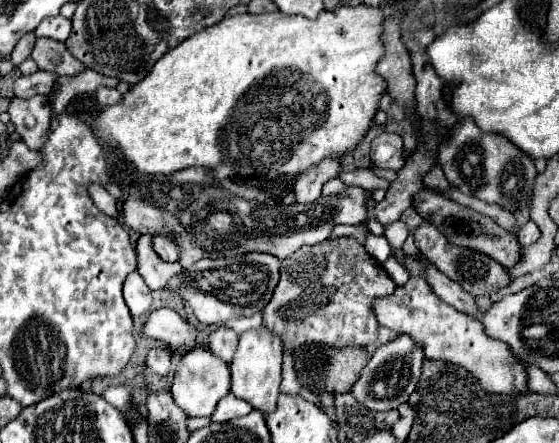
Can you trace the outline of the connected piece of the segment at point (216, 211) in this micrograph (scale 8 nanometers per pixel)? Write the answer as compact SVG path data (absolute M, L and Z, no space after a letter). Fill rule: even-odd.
M187 168L173 174L145 174L141 176L129 190L129 198L123 202L123 222L145 234L167 234L177 238L179 250L179 262L183 268L191 268L193 262L205 258L205 256L239 256L245 252L269 252L277 256L279 260L287 258L295 250L299 250L305 244L319 244L325 242L333 228L337 224L363 224L367 220L367 208L365 202L373 198L373 190L365 190L359 186L347 186L341 194L321 196L313 204L305 206L283 206L281 202L273 200L265 190L259 190L251 184L239 182L235 178L217 180L207 174L203 168Z

